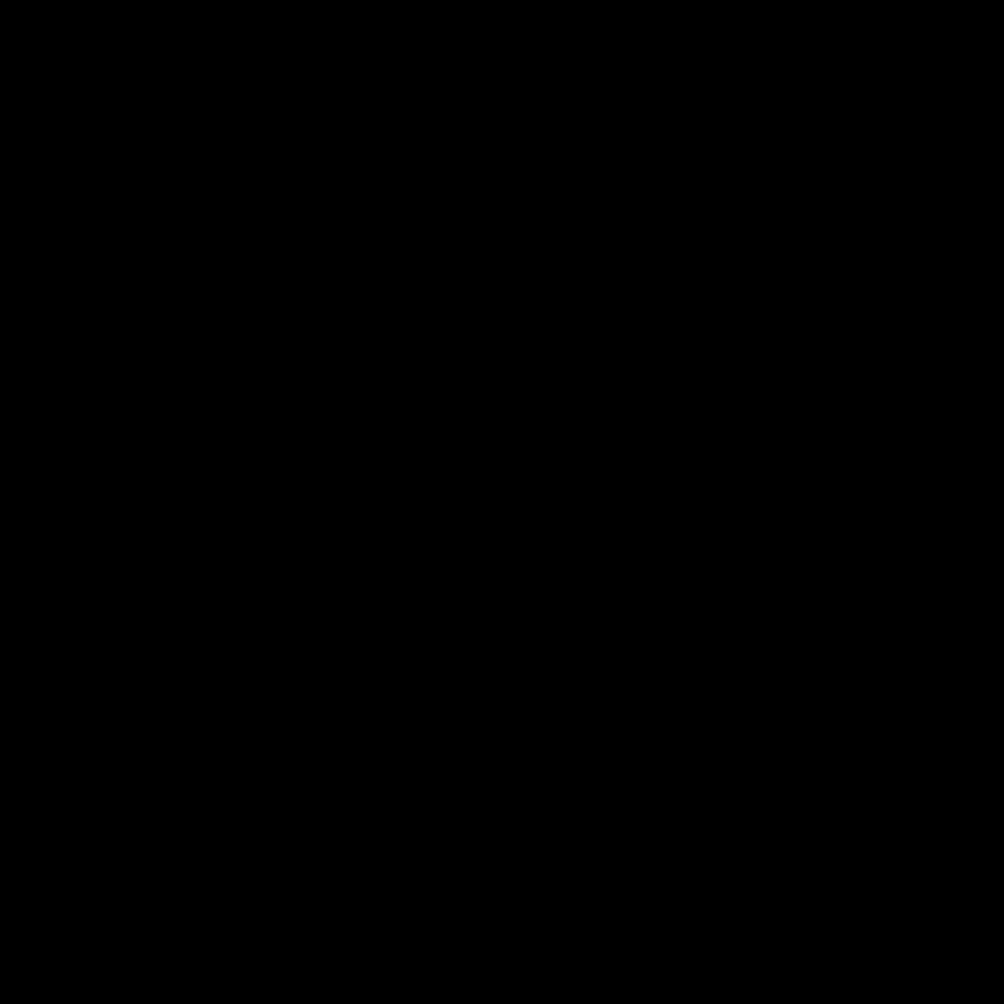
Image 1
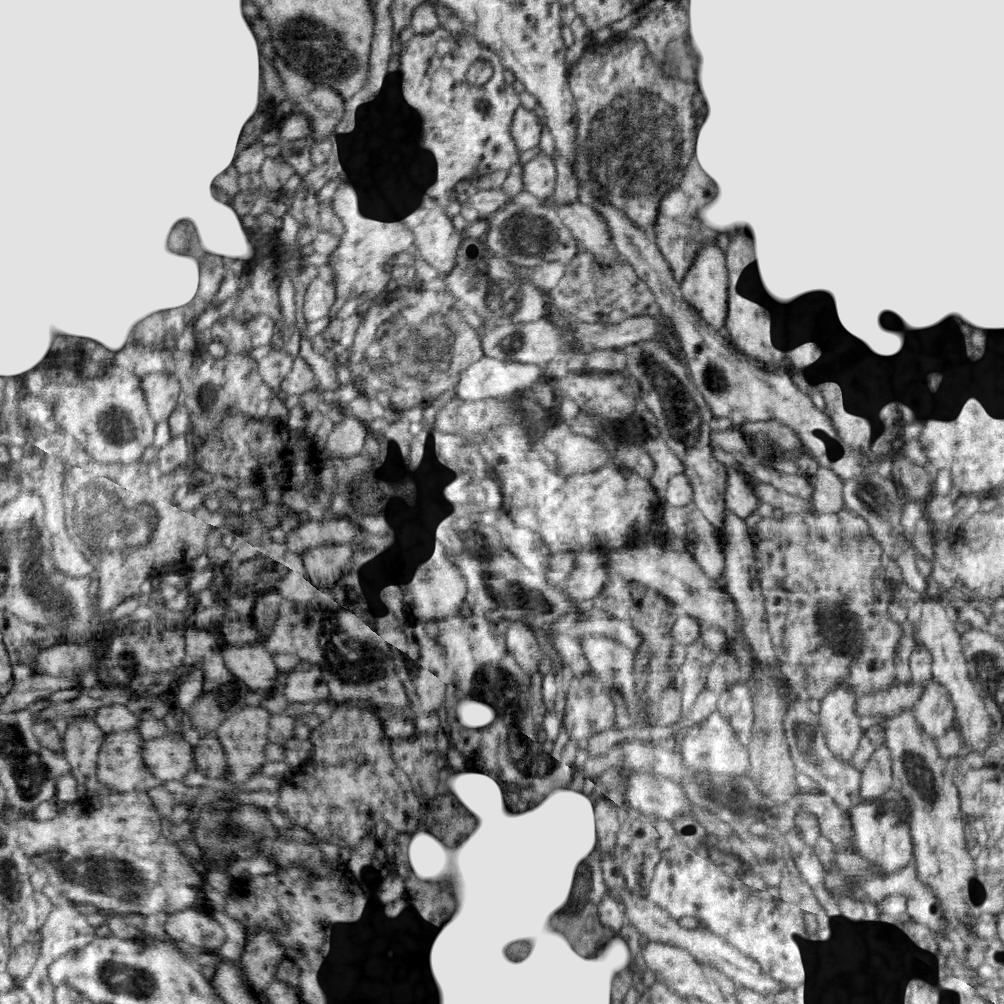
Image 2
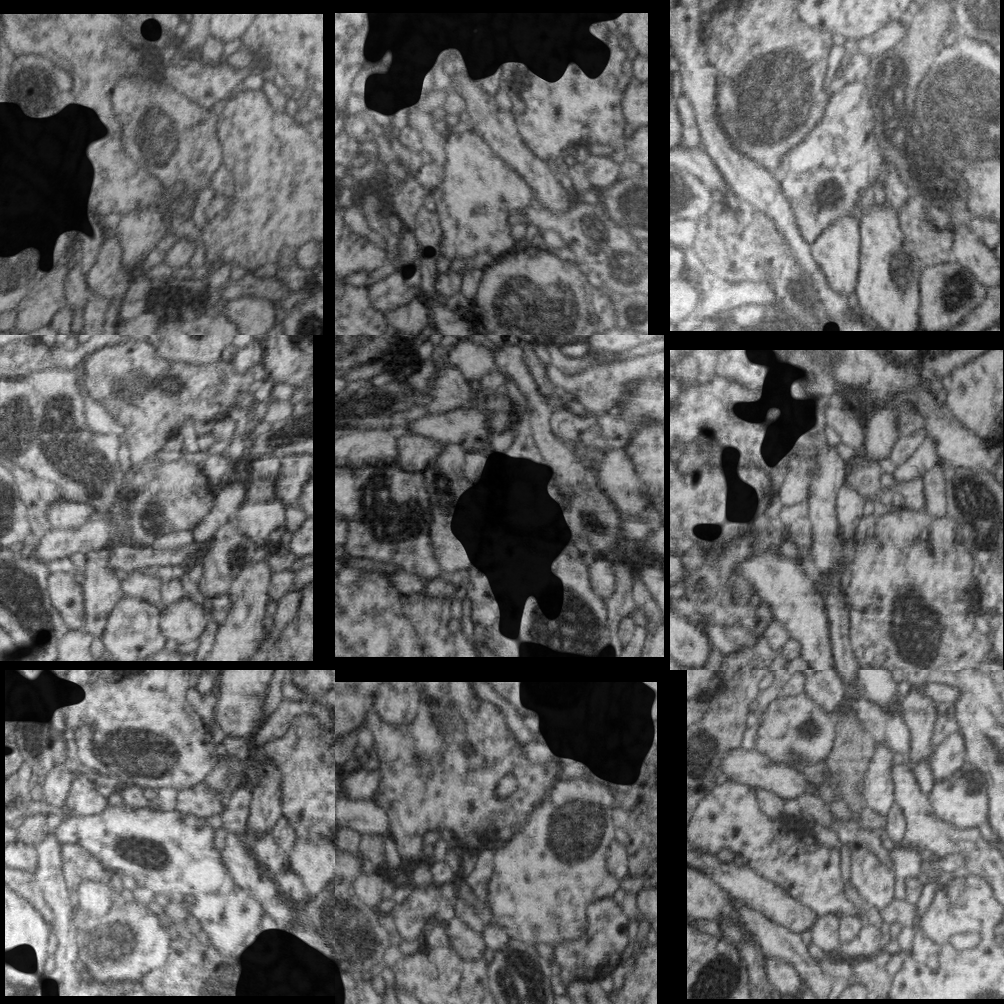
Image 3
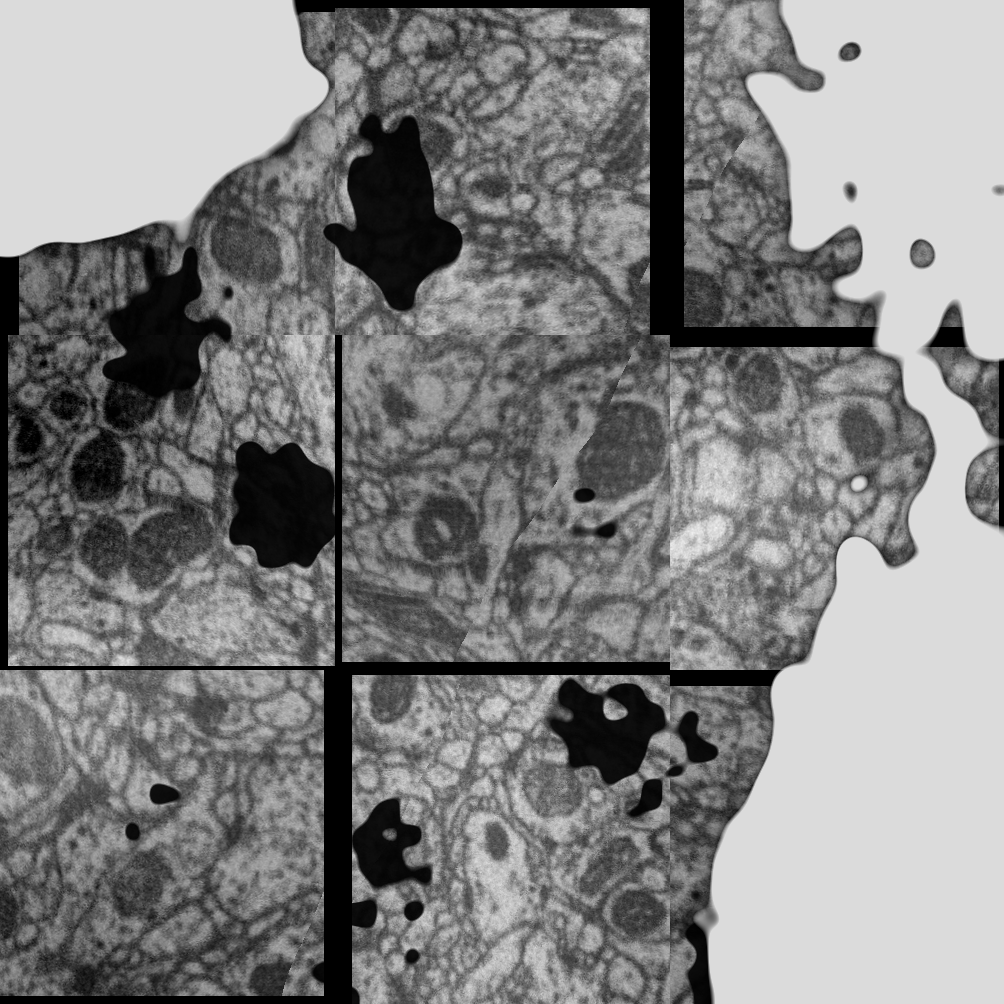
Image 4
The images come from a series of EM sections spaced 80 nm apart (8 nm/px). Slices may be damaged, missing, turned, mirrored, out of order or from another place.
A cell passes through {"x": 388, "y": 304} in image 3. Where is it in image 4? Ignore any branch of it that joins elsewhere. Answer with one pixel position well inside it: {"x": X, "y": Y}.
{"x": 441, "y": 776}

